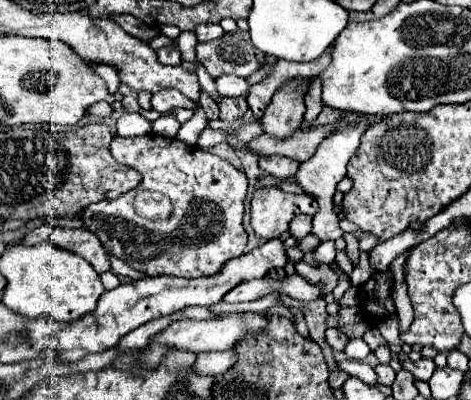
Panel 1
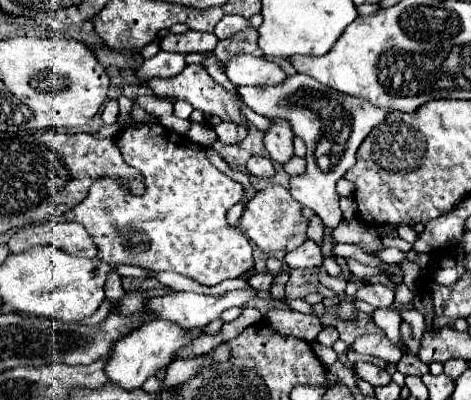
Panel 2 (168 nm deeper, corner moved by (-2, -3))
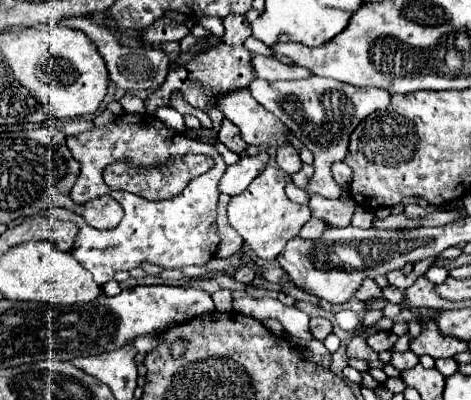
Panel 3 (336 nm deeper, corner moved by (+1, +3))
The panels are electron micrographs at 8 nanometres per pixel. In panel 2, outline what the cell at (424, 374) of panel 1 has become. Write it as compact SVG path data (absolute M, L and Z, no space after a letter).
M404 354L402 360L398 362L398 372L402 372L404 376L410 376L410 374L412 374L412 376L422 376L422 374L428 374L430 368L428 368L428 364L420 362L418 356L414 356L414 354Z

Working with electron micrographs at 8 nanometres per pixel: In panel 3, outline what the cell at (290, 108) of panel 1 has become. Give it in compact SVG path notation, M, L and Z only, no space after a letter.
M283 146L277 150L277 164L281 170L285 170L287 174L295 174L301 170L301 158L299 152L293 146Z

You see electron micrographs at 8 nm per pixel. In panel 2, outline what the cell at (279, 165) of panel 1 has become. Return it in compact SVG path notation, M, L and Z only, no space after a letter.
M252 156L246 164L248 174L258 176L258 178L270 178L274 176L274 164L270 158L262 158L262 156Z

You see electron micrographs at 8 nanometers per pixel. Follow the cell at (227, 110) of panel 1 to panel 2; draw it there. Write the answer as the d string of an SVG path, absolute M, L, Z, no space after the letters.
M222 122L214 130L218 134L218 140L224 144L236 144L236 142L244 140L248 134L248 126L236 124L236 122Z

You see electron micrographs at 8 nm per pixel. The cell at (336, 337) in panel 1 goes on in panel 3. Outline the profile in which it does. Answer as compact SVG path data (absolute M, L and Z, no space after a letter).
M311 318L309 320L309 332L317 340L325 340L331 334L331 322L327 318Z

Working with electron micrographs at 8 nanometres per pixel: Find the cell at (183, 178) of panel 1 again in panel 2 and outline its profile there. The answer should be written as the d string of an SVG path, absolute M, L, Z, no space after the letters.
M138 124L120 130L114 136L114 142L124 156L124 160L138 168L146 180L146 192L142 196L132 196L126 188L120 188L120 180L100 178L92 184L88 196L68 210L66 218L80 222L86 232L98 244L98 258L108 264L132 264L144 270L168 270L188 276L204 286L216 286L228 278L240 278L252 264L252 244L246 234L230 226L226 220L228 210L242 202L244 186L234 182L220 170L216 170L206 158L206 148L194 142L188 142L182 134L164 128L162 124Z

